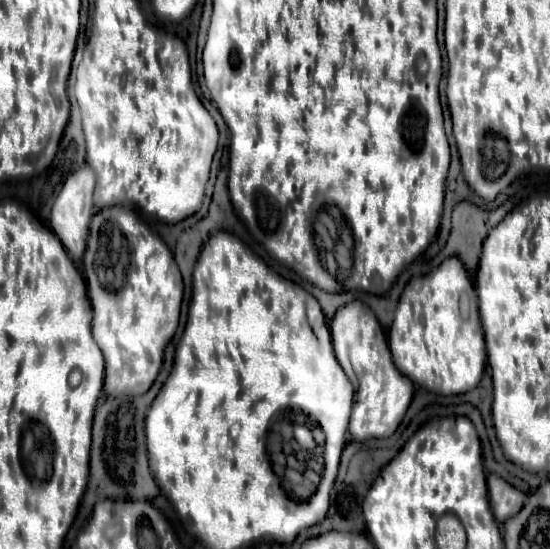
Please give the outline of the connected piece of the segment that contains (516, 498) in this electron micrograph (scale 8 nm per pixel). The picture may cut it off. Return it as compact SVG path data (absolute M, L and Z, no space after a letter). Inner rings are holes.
M495 473L487 475L487 487L489 487L489 503L499 523L515 515L521 509L521 505L527 501L525 493L521 493L517 487L513 487Z

